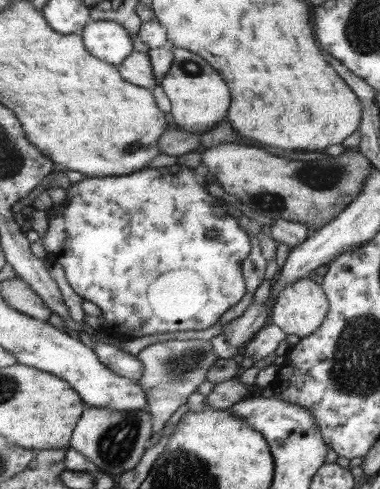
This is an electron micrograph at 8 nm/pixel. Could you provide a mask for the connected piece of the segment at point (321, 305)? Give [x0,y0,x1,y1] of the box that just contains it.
[269,278,330,338]

